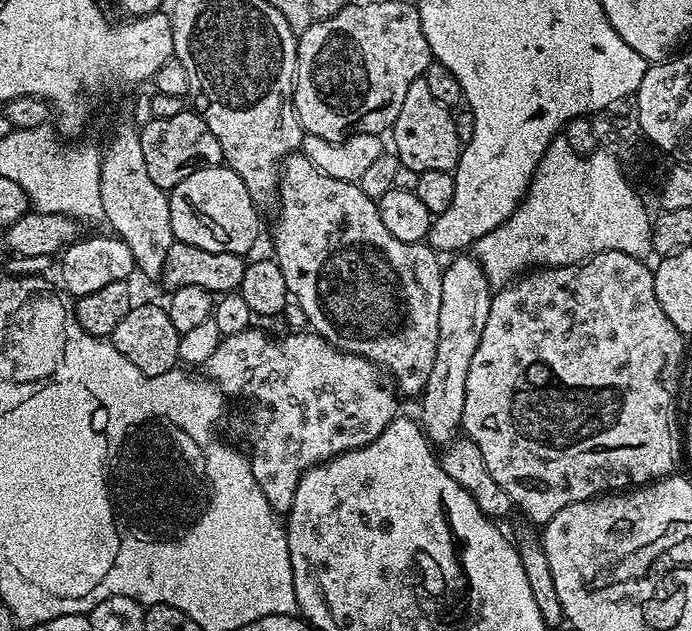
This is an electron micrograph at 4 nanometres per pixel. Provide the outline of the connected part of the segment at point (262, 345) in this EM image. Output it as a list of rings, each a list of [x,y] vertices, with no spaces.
[[[259,326],[247,328],[242,330],[242,334],[223,337],[218,350],[214,350],[214,354],[210,354],[210,358],[202,365],[207,379],[217,384],[221,392],[229,397],[245,396],[252,403],[252,429],[248,432],[248,440],[252,443],[250,459],[254,470],[254,478],[258,482],[258,486],[262,486],[262,494],[266,494],[270,506],[275,508],[277,513],[280,514],[287,513],[289,506],[291,506],[294,490],[298,490],[298,482],[302,473],[310,470],[315,464],[323,464],[325,460],[330,460],[333,456],[340,456],[344,452],[349,452],[374,442],[374,438],[382,435],[390,426],[390,422],[397,419],[398,416],[398,412],[396,412],[397,389],[394,387],[393,381],[382,371],[380,365],[373,364],[371,360],[361,356],[340,351],[339,348],[335,348],[330,342],[326,342],[326,338],[322,338],[311,330],[289,331],[286,335],[288,336],[282,337],[281,340],[275,340],[274,337],[267,336]]]

